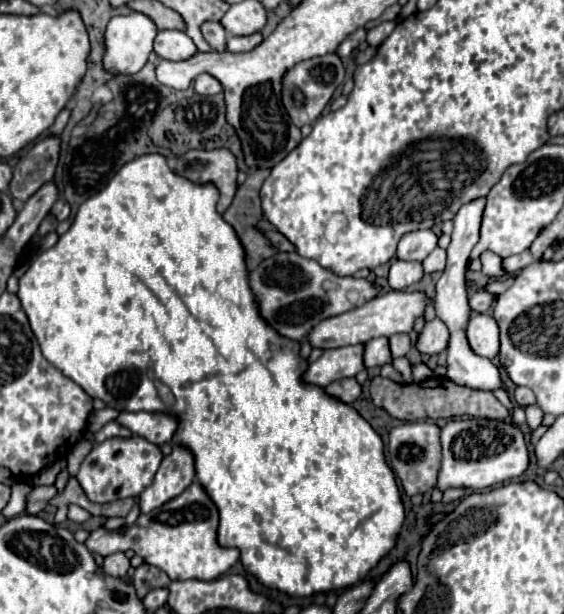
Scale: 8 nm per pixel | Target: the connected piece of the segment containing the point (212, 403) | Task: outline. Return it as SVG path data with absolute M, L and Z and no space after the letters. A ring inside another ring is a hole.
M151 153L151 155L141 155L141 157L133 159L131 163L125 163L125 165L115 173L115 177L109 181L109 185L107 185L105 189L101 189L97 195L89 197L89 199L79 207L77 217L75 217L71 229L69 229L65 235L59 237L59 241L57 241L55 247L51 247L51 249L43 251L41 255L37 255L37 259L31 263L31 267L25 271L25 275L19 279L19 293L17 293L17 297L19 297L21 305L23 305L23 311L25 311L27 317L31 319L31 329L33 329L37 341L39 341L39 347L41 347L43 357L45 357L53 367L57 367L59 371L63 371L69 379L73 379L77 385L81 385L91 397L101 399L101 401L105 401L105 405L109 405L109 407L113 407L113 409L119 409L119 411L159 411L159 413L173 413L173 415L179 417L179 429L177 429L177 433L175 433L175 437L173 437L173 443L179 443L179 445L187 447L187 449L193 453L193 457L195 457L195 467L197 467L197 479L199 479L199 483L205 487L205 491L211 495L211 499L215 501L215 505L217 505L217 509L219 509L217 543L219 543L221 547L235 547L235 549L239 549L239 551L241 551L241 563L243 563L243 569L245 569L247 573L251 573L261 585L265 585L265 587L269 587L269 589L277 589L277 591L281 591L281 593L285 593L285 595L291 595L291 597L311 597L311 595L315 595L315 593L337 591L337 589L349 589L349 587L361 583L361 581L377 567L377 563L379 563L383 557L387 557L387 555L391 553L391 549L397 545L399 531L401 531L403 521L405 521L405 509L403 509L403 501L401 501L401 493L399 493L395 475L393 475L393 471L389 469L389 465L387 465L387 461L385 461L385 455L383 455L383 441L381 441L381 437L373 431L373 427L371 427L371 425L369 425L369 423L367 423L353 407L349 407L349 405L345 405L345 403L341 403L341 401L337 401L337 399L325 395L325 391L323 391L321 387L305 385L305 383L301 381L301 375L303 375L303 371L307 369L307 361L299 357L299 343L297 343L297 341L291 341L291 339L285 339L285 337L281 337L281 335L277 335L277 331L273 331L273 327L269 327L269 325L259 317L259 313L257 313L257 303L255 303L253 293L251 293L249 283L247 283L245 251L243 251L243 247L241 247L241 243L239 243L239 239L237 239L233 227L231 227L229 223L225 223L223 217L215 211L217 199L219 199L219 191L215 189L215 185L211 185L211 183L207 183L207 185L195 185L195 183L191 183L191 181L187 181L187 179L183 179L183 177L177 177L177 175L167 167L165 157L153 155L153 153ZM157 381L163 383L163 385L167 385L169 391L171 391L173 397L175 397L175 403L173 403L171 407L167 407L167 409L157 409L157 397L159 397L157 387L155 387Z

